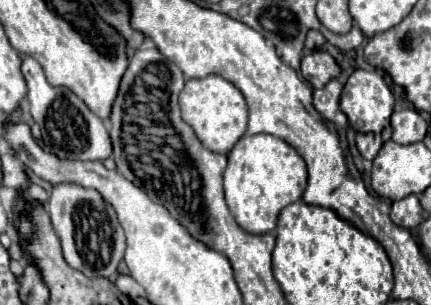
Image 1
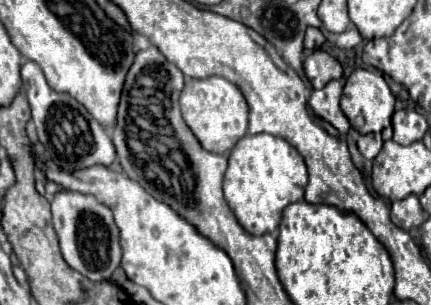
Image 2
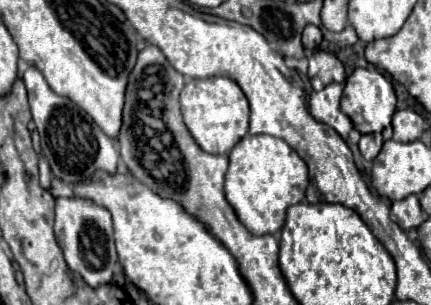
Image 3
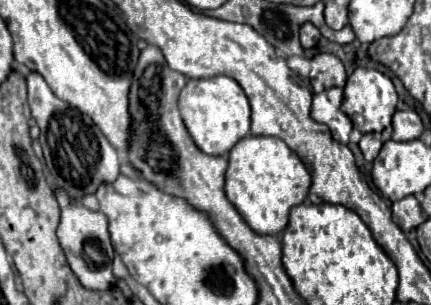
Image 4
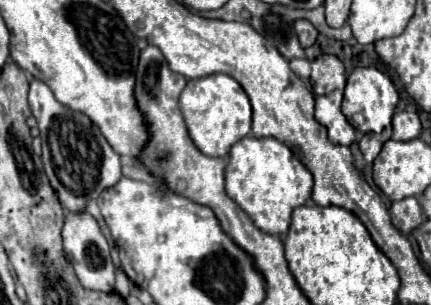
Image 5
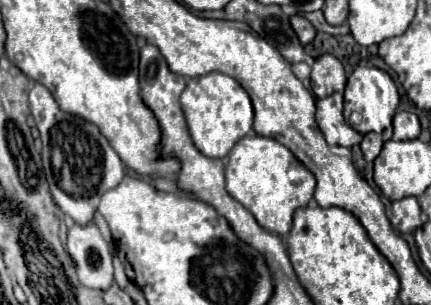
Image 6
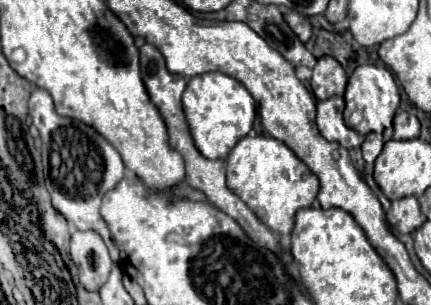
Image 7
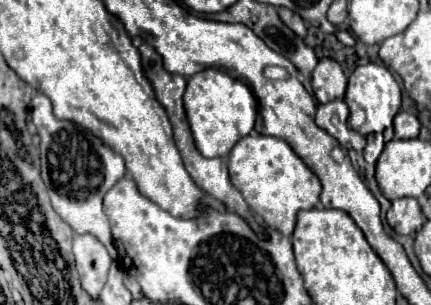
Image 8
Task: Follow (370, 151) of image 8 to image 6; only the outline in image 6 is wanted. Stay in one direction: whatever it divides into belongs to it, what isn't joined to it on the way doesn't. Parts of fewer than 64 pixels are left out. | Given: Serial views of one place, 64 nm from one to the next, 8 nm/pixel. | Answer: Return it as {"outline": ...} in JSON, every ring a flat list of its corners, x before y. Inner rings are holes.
{"outline":[[368,132,368,134,364,136,362,144,360,144,360,148,362,148,362,152,364,152,366,162,374,162,374,158,380,154,382,146,384,146,384,142,382,142,380,134,376,134,376,132]]}

